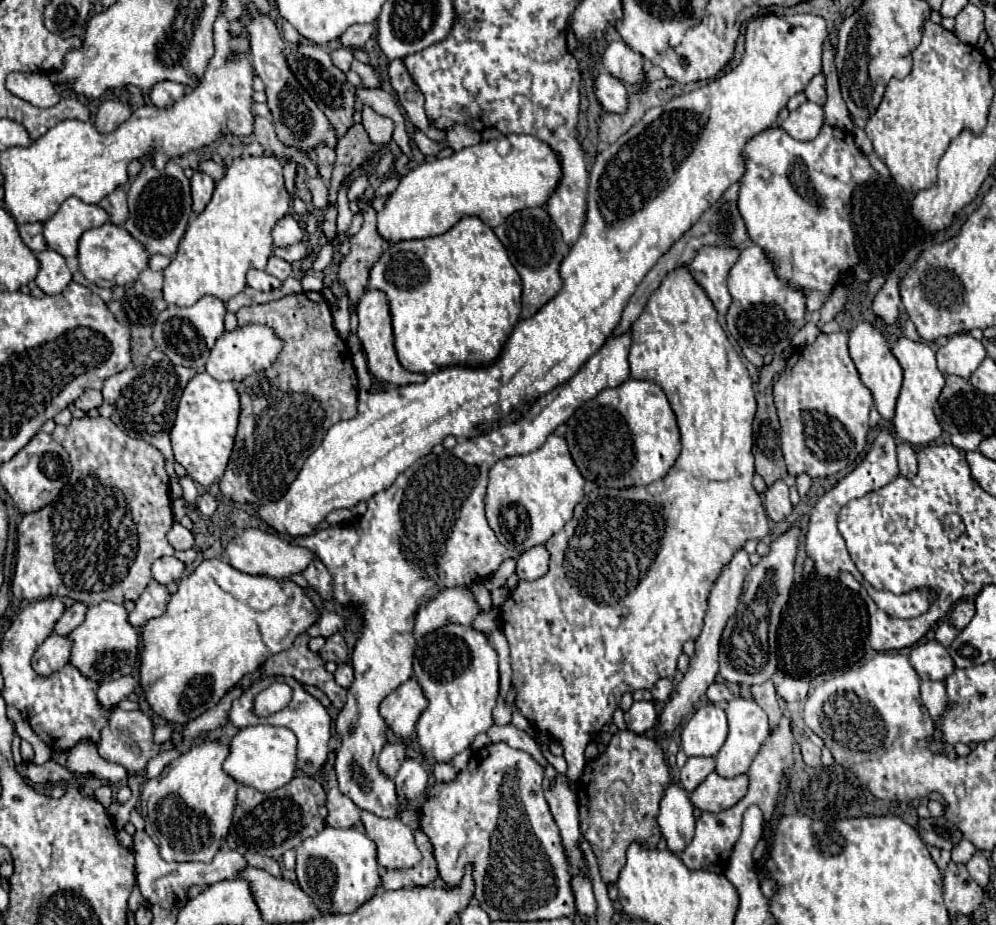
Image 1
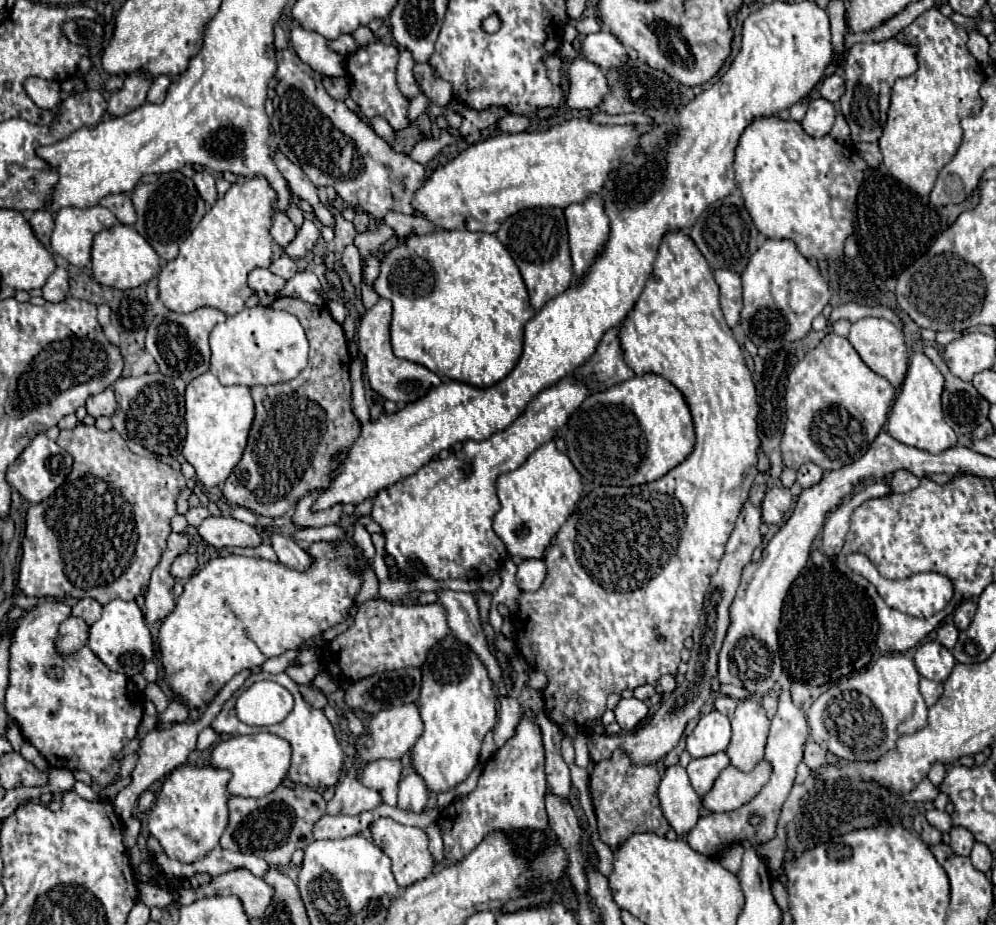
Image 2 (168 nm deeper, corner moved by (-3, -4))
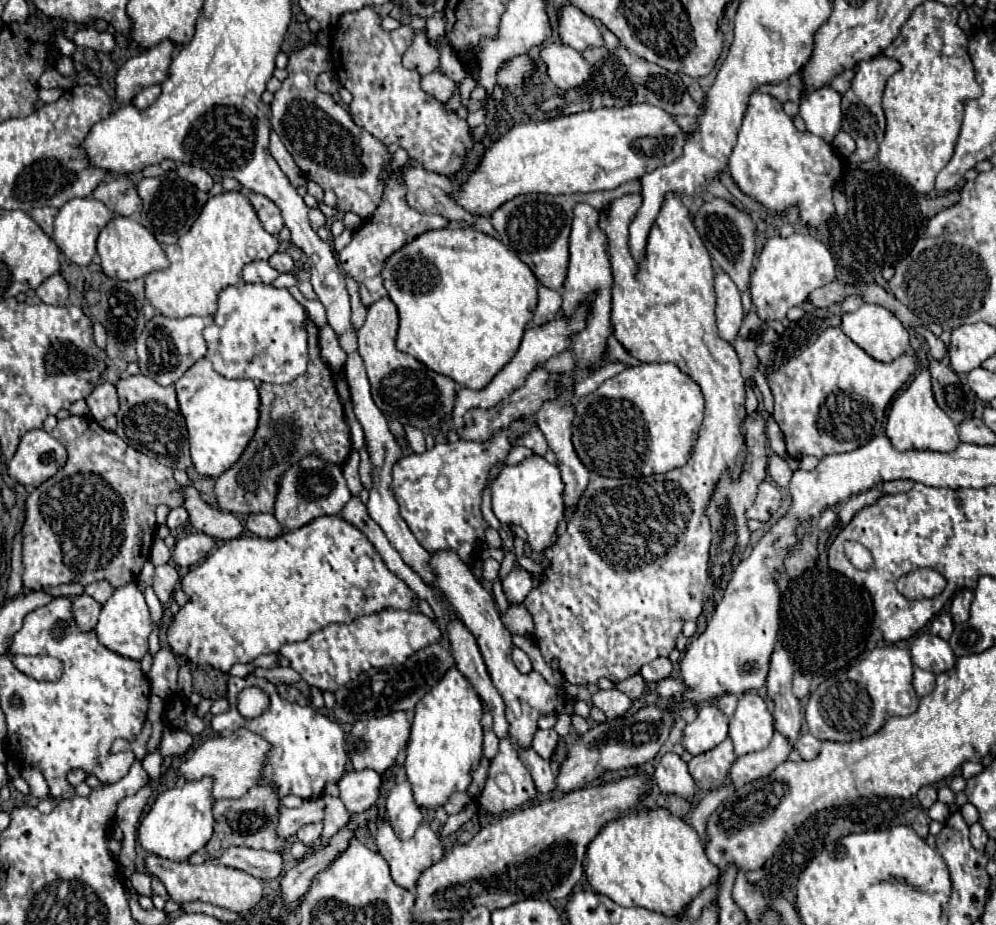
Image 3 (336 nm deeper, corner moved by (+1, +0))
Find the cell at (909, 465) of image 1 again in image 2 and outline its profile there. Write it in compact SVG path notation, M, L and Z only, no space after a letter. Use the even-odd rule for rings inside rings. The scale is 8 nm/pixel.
M900 469L900 471L894 473L894 477L890 479L888 485L890 485L890 491L892 491L892 493L908 493L908 491L912 491L914 487L918 487L918 483L920 483L920 479L918 479L916 475Z

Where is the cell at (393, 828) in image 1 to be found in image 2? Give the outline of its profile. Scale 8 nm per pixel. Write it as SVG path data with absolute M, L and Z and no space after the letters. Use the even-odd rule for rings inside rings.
M382 817L372 823L372 837L374 843L392 859L392 873L402 889L420 879L426 879L434 871L434 859L428 851L428 835L420 827L400 825L390 817Z

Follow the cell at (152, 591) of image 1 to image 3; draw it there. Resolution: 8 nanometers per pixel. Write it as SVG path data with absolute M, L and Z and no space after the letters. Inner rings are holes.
M170 563L156 567L152 589L158 595L160 603L168 603L168 599L172 597L172 591L174 591L176 583L178 583L178 571Z

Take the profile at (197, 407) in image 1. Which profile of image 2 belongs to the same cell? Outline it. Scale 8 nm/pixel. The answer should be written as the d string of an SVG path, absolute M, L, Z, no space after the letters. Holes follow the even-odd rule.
M212 371L202 373L186 385L186 443L184 459L194 465L196 477L204 487L216 487L226 481L236 463L240 461L248 431L254 421L254 401L250 389L244 385L226 387Z

